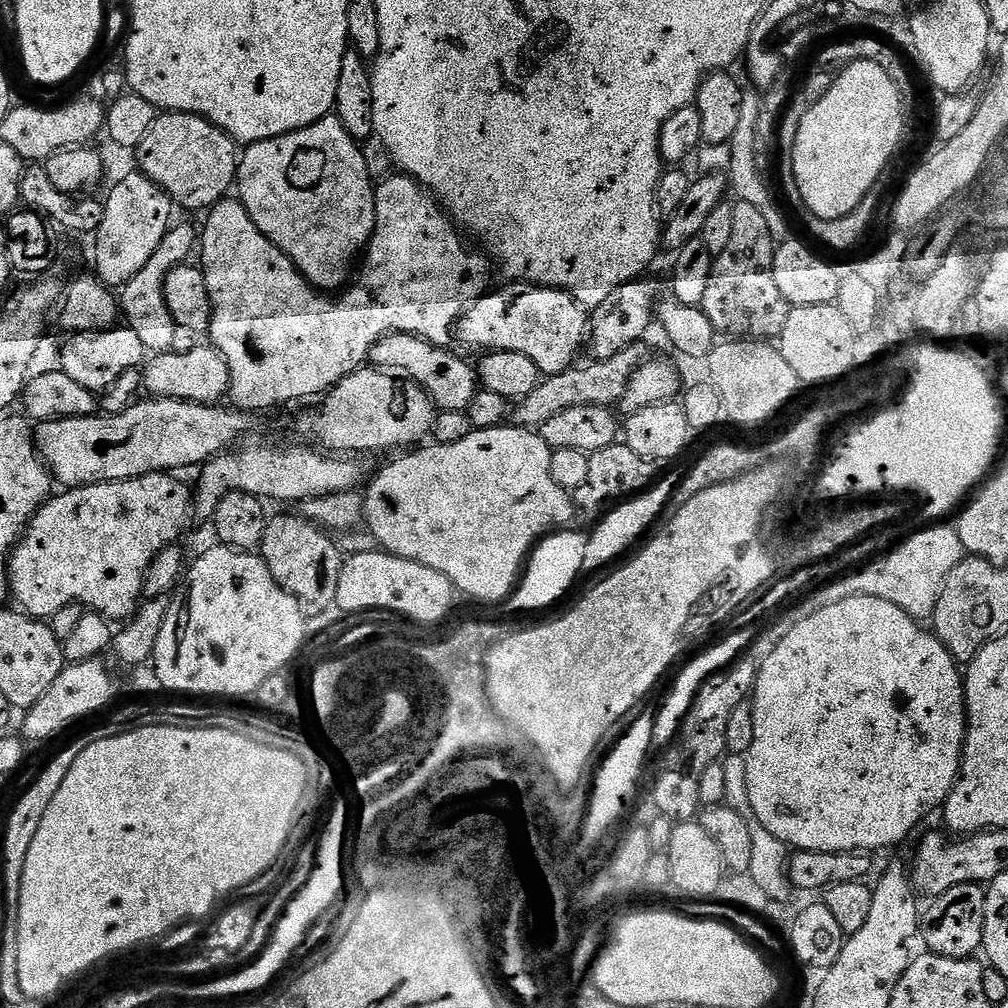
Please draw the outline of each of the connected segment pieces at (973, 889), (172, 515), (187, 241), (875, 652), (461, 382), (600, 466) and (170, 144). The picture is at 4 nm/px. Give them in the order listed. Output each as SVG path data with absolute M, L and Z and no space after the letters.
M963 884L946 890L946 894L935 897L929 908L922 912L919 935L924 936L924 944L933 956L967 960L975 957L984 946L984 901L986 892L979 884Z
M155 472L149 476L139 476L133 480L119 480L109 484L91 484L81 488L70 488L61 491L61 496L59 494L53 495L43 507L36 511L36 515L29 522L24 535L20 537L19 544L12 549L12 557L8 560L8 584L11 599L13 601L16 599L21 604L17 605L33 618L51 618L54 614L58 614L58 610L62 610L71 604L82 604L85 609L100 613L109 622L117 622L116 620L124 622L135 616L142 603L144 579L150 570L150 566L162 550L173 547L179 541L176 539L187 530L188 520L193 519L192 492L189 485L187 488L186 485L179 484L176 479L175 475Z
M177 223L169 228L168 233L162 238L162 246L158 246L158 250L154 250L150 262L146 262L146 266L142 266L142 270L138 270L138 274L134 274L134 278L130 278L130 282L125 284L118 296L118 308L126 319L126 326L130 330L134 330L134 334L138 334L145 353L163 354L172 351L174 346L174 330L176 323L170 314L170 310L166 306L166 294L164 287L166 286L166 278L172 270L180 267L185 263L186 256L184 252L188 252L197 247L198 232L191 228L188 224Z
M851 596L850 598L842 598L842 602L834 602L834 606L826 606L822 610L818 610L818 614L810 614L810 618L806 618L806 622L798 622L798 626L794 626L794 630L790 630L790 634L786 634L786 638L782 638L782 642L778 642L778 646L774 646L774 650L767 653L759 661L760 673L754 676L754 687L750 692L752 717L754 718L754 742L746 754L746 790L750 794L750 806L754 810L758 822L762 822L762 826L766 826L766 830L770 830L770 834L774 834L774 838L778 838L783 844L787 844L789 849L802 852L858 852L872 854L875 853L875 848L892 848L895 844L902 843L935 808L937 811L944 801L948 799L948 795L950 795L952 788L956 784L956 777L960 775L960 757L964 755L964 734L966 731L964 681L961 669L960 672L956 669L959 668L957 661L953 660L952 655L941 646L939 640L936 639L931 631L925 630L923 632L920 628L923 627L913 620L911 616L906 615L901 608L894 606L892 602L886 602L882 598L874 598L873 596Z
M393 334L384 337L372 347L370 360L375 367L389 374L415 380L442 412L467 412L478 391L478 377L471 363L468 365L448 348L435 348L416 336Z
M623 442L611 444L591 453L588 461L590 462L588 476L584 484L578 486L578 490L574 493L575 515L582 523L588 524L587 526L603 520L609 512L613 512L623 502L640 496L657 479L657 465L634 454L634 450L630 450L630 446Z
M164 112L157 115L154 126L150 126L150 134L142 138L142 142L134 150L134 156L135 167L143 172L144 177L153 180L172 199L173 205L180 207L181 204L188 212L203 213L210 210L233 191L236 183L238 167L236 141L231 140L220 128L215 128L209 120L203 120L201 116L189 112Z

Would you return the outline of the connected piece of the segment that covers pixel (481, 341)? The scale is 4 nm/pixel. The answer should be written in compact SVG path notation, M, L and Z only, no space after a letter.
M508 282L505 283L505 288L500 288L495 292L495 290L489 291L483 298L476 300L475 303L471 305L464 312L463 318L460 323L456 325L455 335L458 340L461 340L464 344L469 344L472 348L484 348L485 353L489 352L513 352L514 354L526 354L526 358L530 358L534 361L534 366L538 366L538 370L545 377L558 376L563 372L567 371L568 368L573 367L577 363L576 355L580 352L580 347L585 347L586 341L590 336L590 316L587 312L585 305L581 304L580 301L575 300L571 292L566 292L558 288L542 288L539 284L526 284L523 282Z

